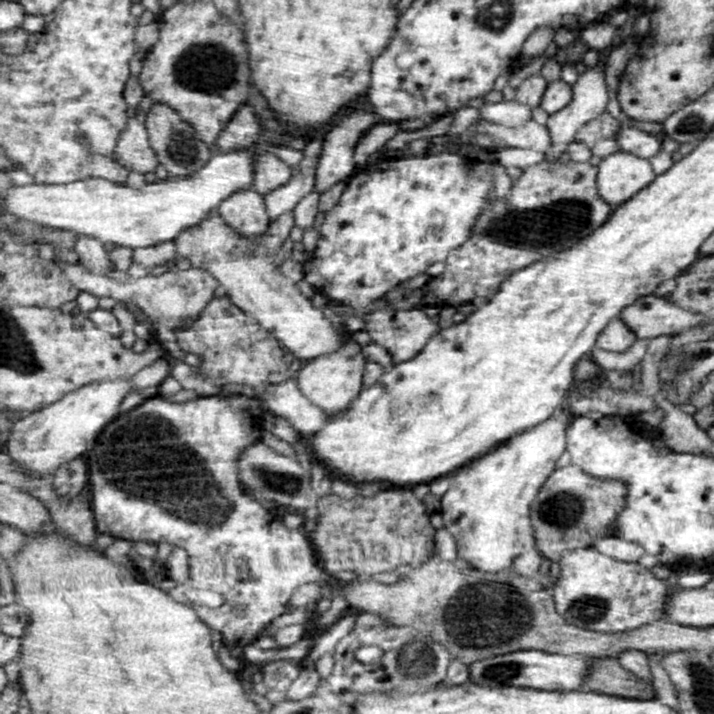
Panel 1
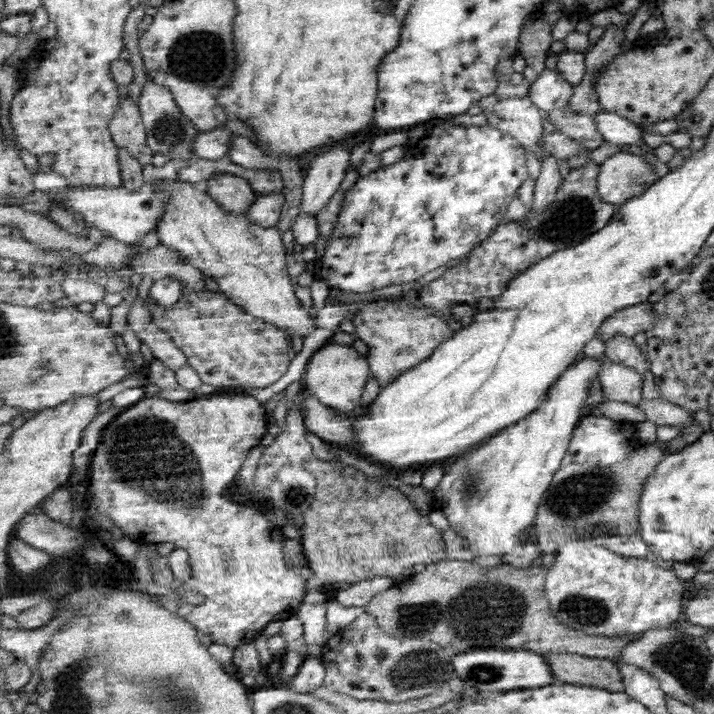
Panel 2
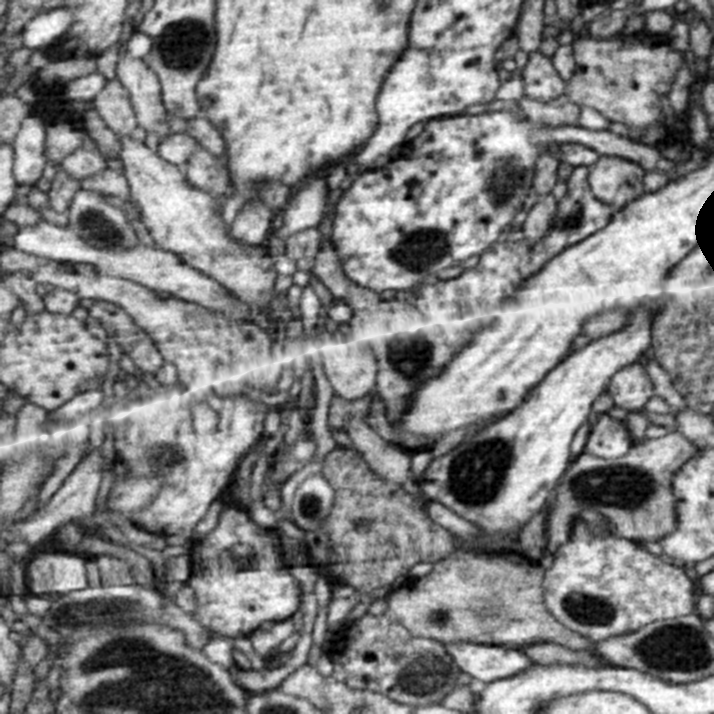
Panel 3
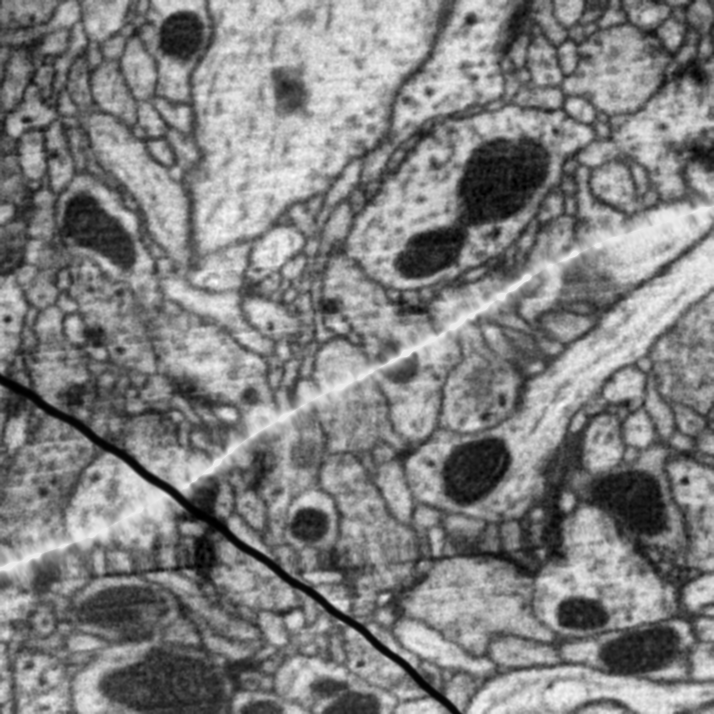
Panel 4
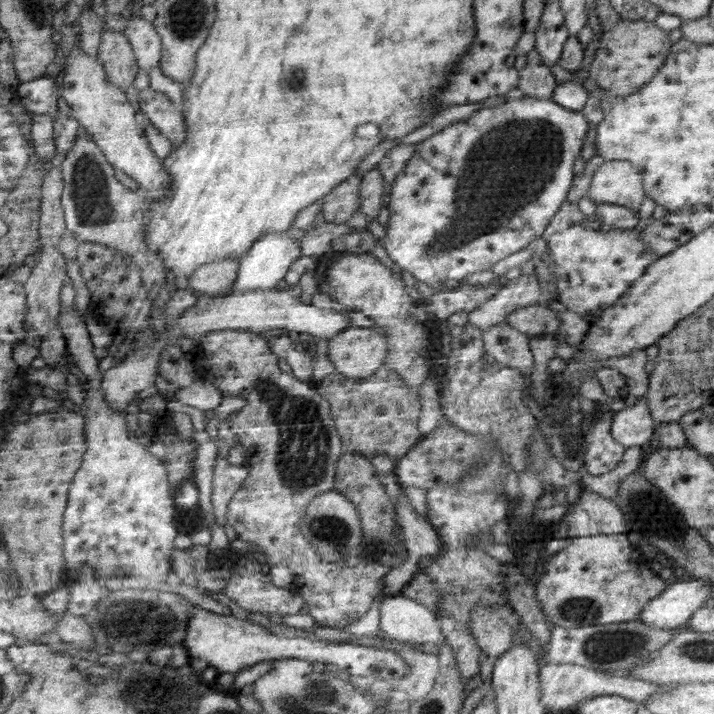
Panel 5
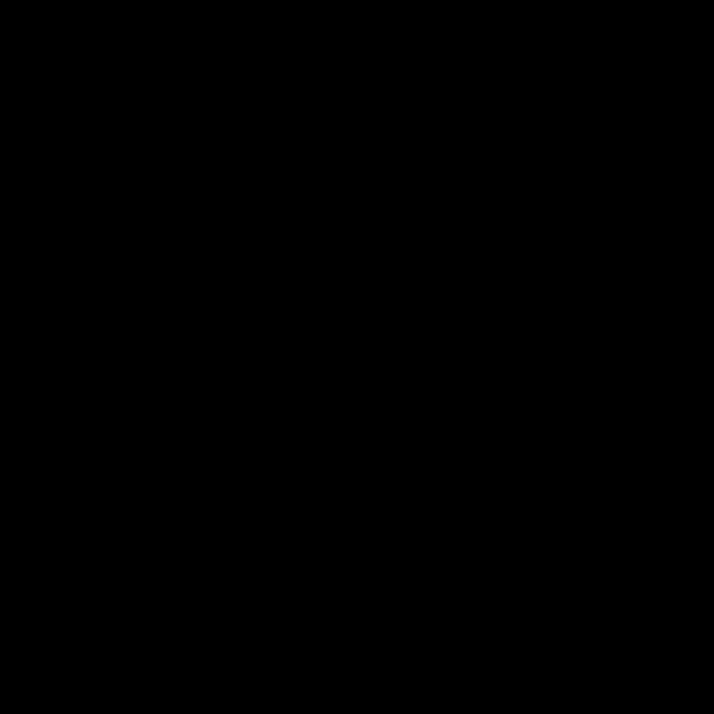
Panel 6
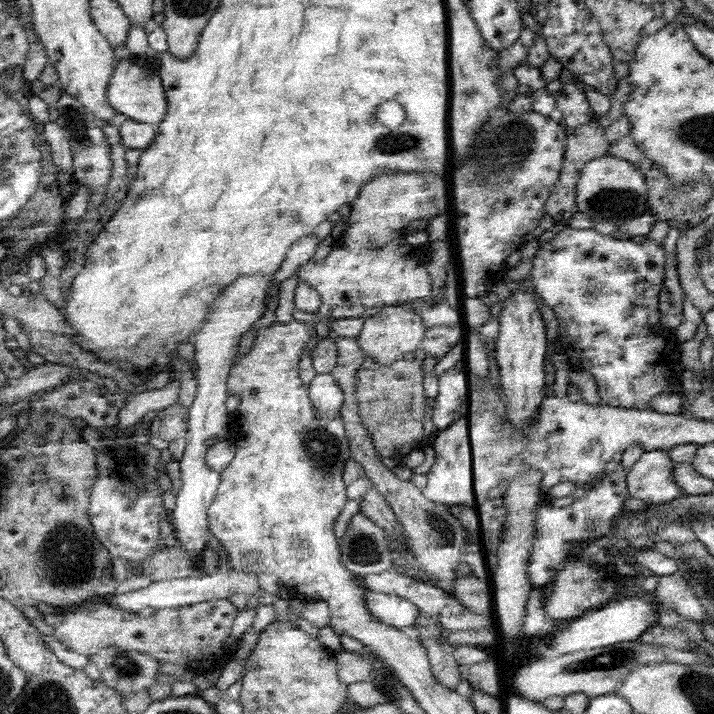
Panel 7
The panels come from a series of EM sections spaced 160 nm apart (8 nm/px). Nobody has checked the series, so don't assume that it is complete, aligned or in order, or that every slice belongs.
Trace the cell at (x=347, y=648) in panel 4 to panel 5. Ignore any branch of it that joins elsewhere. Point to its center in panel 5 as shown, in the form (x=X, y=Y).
(x=425, y=668)

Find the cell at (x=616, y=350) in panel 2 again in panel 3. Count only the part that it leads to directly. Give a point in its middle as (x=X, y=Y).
(x=662, y=385)

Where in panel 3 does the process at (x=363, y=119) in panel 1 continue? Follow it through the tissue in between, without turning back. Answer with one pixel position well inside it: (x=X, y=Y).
(x=304, y=212)

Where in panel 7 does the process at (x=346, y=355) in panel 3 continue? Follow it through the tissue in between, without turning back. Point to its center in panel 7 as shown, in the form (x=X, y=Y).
(x=396, y=332)

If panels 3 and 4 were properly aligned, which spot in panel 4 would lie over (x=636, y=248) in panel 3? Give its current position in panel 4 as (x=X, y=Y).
(x=644, y=246)

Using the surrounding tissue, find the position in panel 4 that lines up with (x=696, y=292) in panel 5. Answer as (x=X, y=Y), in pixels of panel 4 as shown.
(x=698, y=292)

